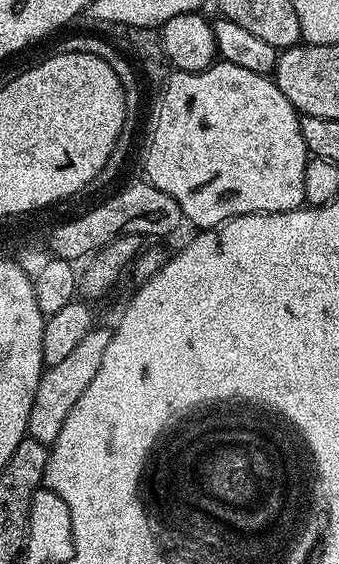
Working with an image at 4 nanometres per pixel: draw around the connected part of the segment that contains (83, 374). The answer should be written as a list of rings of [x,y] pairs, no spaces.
[[[96,325],[73,348],[73,353],[61,364],[53,364],[46,367],[37,384],[37,392],[33,396],[33,408],[29,408],[29,424],[27,433],[33,440],[48,444],[57,440],[57,432],[61,432],[61,424],[65,424],[65,416],[69,416],[69,408],[81,400],[85,388],[89,388],[89,380],[97,376],[97,368],[101,368],[101,360],[105,356],[105,348],[109,348],[111,330],[108,327]]]

